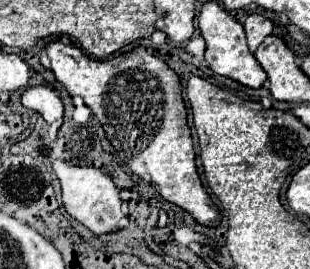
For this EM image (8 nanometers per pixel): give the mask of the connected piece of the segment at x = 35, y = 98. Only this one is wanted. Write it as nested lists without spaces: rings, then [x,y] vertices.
[[[46,85],[28,87],[22,93],[22,105],[26,109],[40,113],[46,119],[46,123],[54,123],[56,119],[62,119],[62,115],[64,115],[64,105],[62,105],[60,97]]]

